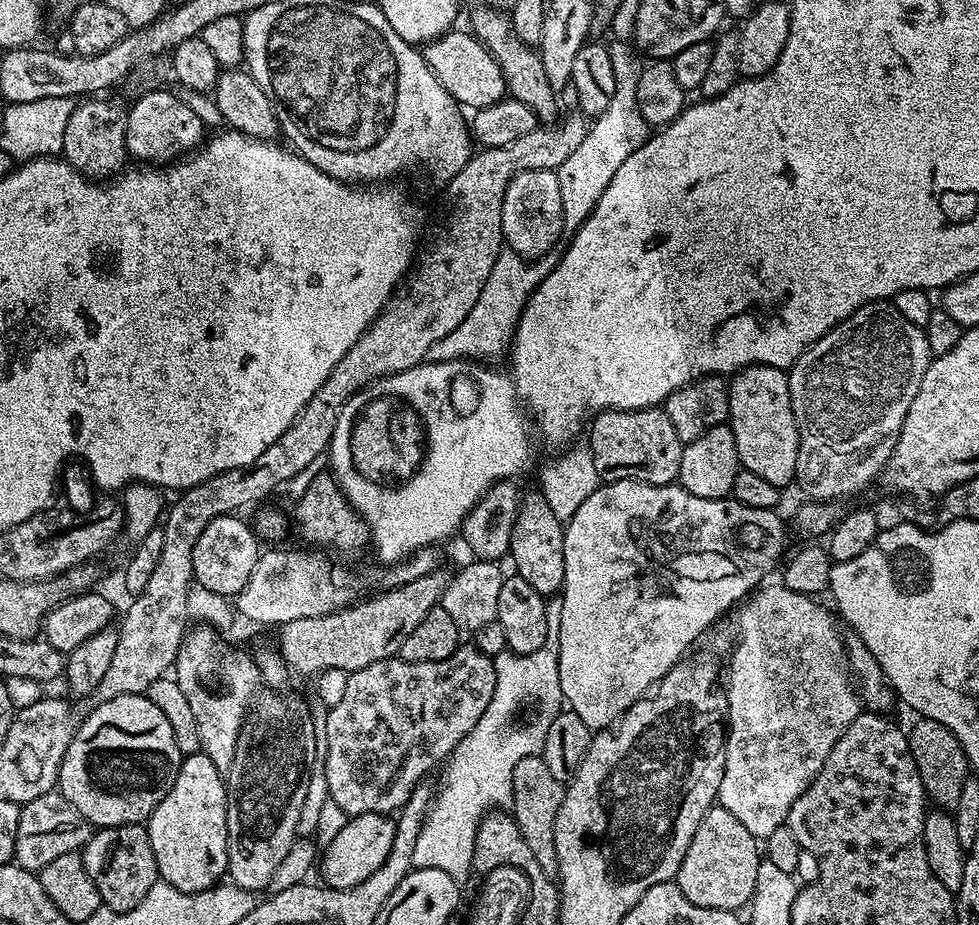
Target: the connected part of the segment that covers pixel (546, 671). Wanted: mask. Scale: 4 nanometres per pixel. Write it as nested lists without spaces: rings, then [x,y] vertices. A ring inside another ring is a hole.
[[[556,598],[549,599],[547,605],[546,642],[542,642],[534,654],[519,656],[506,650],[494,657],[497,672],[494,696],[477,725],[447,756],[440,788],[438,784],[414,845],[413,869],[442,870],[457,882],[463,881],[463,876],[472,872],[474,838],[481,818],[489,809],[504,810],[511,805],[514,766],[518,766],[522,758],[543,753],[546,730],[550,730],[550,722],[554,722],[564,704],[562,686],[558,682],[562,606]],[[520,707],[529,712],[525,724],[516,724]]]

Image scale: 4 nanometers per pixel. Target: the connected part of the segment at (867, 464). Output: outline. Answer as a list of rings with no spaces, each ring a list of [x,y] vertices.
[[[886,300],[863,304],[793,362],[786,375],[800,435],[796,480],[805,497],[844,502],[847,496],[862,491],[875,476],[877,479],[883,473],[896,449],[896,435],[902,430],[902,422],[906,422],[906,410],[910,410],[910,402],[914,402],[914,394],[922,386],[922,374],[926,374],[929,363],[925,329],[914,326],[914,322],[898,312],[895,303]]]

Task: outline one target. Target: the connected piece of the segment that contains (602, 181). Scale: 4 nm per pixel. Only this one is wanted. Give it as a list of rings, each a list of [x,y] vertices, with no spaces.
[[[612,42],[607,45],[610,62],[614,62],[614,98],[610,98],[610,106],[591,121],[586,138],[562,162],[562,166],[555,169],[558,178],[558,190],[562,190],[562,214],[564,215],[565,237],[571,238],[586,222],[590,210],[602,198],[602,190],[610,186],[610,178],[614,178],[618,166],[648,141],[650,126],[642,118],[638,110],[638,78],[642,74],[644,64],[635,56],[637,53],[624,42]]]

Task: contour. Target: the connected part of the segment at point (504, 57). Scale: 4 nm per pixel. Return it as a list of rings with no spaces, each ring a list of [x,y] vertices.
[[[495,7],[476,8],[472,12],[470,31],[481,44],[488,48],[488,53],[498,62],[504,75],[504,87],[511,99],[522,102],[534,110],[537,121],[552,122],[556,116],[558,93],[550,86],[550,78],[542,66],[539,51],[533,45],[522,42],[512,29],[512,21],[503,11]]]

